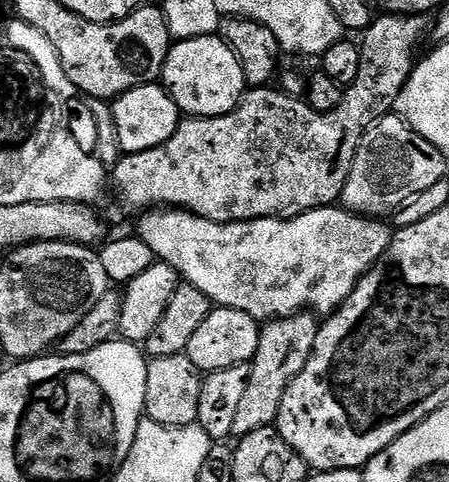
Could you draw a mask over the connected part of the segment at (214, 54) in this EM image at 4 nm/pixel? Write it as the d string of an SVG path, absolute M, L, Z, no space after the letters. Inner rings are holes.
M218 36L177 41L166 56L162 85L174 104L193 118L217 118L228 114L246 93L242 64Z

